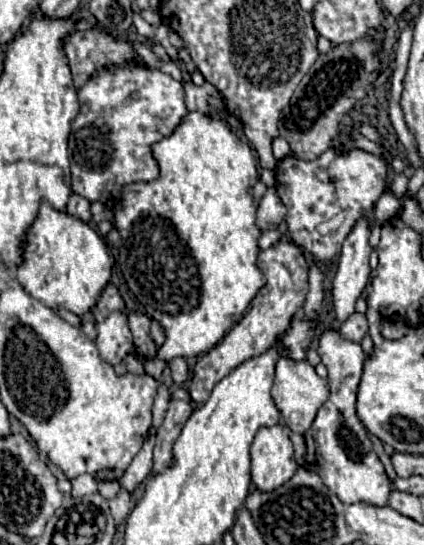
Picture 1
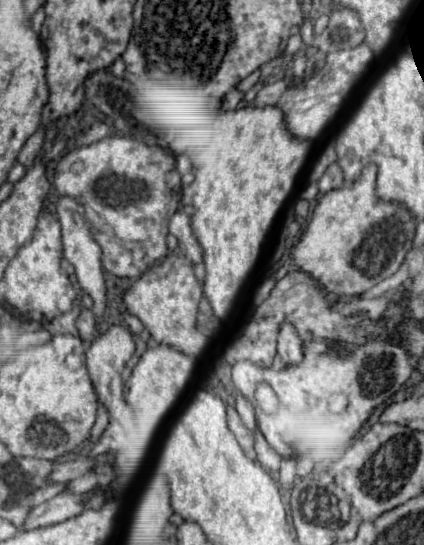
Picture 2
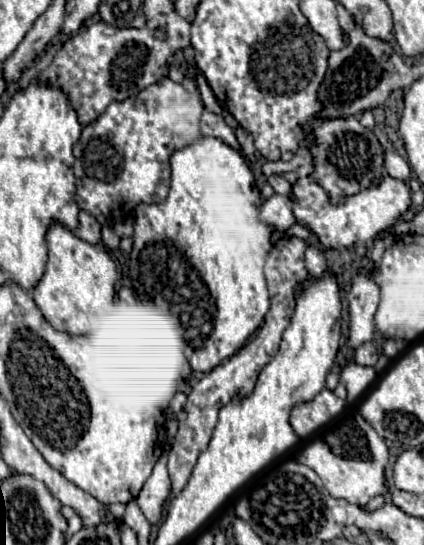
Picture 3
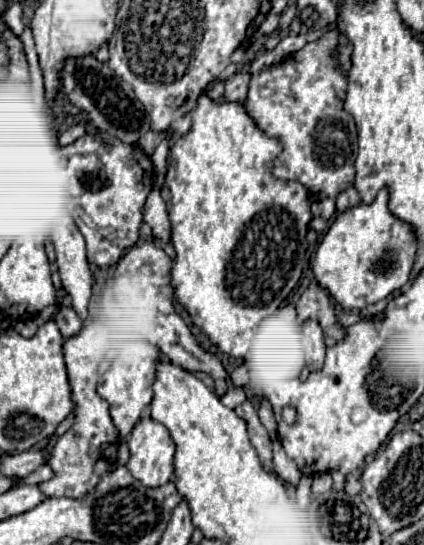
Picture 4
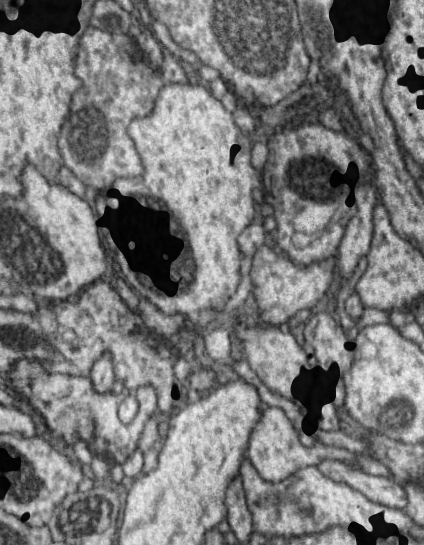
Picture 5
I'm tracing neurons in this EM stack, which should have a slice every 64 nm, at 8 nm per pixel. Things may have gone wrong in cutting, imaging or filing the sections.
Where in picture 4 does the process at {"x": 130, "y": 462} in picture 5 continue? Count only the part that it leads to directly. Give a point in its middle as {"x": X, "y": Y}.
{"x": 285, "y": 468}

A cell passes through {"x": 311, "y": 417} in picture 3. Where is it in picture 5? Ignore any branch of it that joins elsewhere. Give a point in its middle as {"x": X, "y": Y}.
{"x": 274, "y": 356}

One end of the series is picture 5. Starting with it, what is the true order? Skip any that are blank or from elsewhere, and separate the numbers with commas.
5, 2, 4, 1, 3

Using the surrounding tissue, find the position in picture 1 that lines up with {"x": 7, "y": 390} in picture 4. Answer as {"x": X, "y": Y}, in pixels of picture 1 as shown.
{"x": 416, "y": 390}

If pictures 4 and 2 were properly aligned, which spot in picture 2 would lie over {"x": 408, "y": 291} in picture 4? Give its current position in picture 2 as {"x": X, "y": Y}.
{"x": 396, "y": 284}

